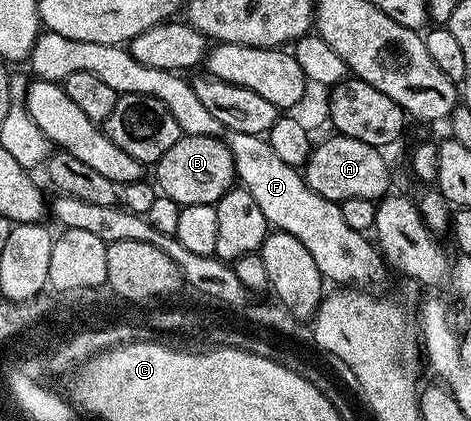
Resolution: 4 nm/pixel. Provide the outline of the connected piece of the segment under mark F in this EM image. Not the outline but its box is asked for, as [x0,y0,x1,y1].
[27,32,387,288]

